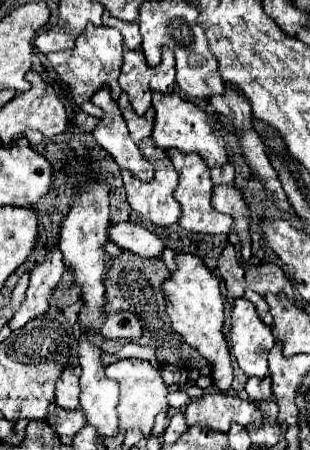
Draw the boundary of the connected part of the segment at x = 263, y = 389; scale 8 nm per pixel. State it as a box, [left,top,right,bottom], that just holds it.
[245,377,273,401]

